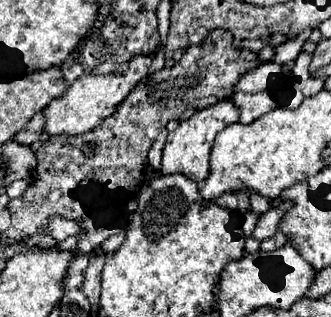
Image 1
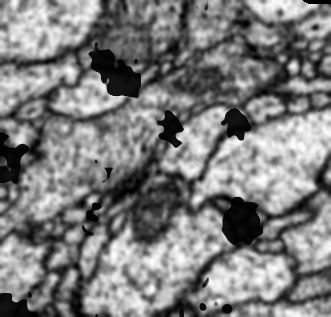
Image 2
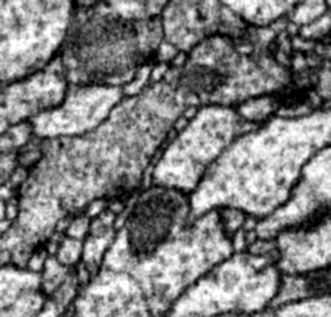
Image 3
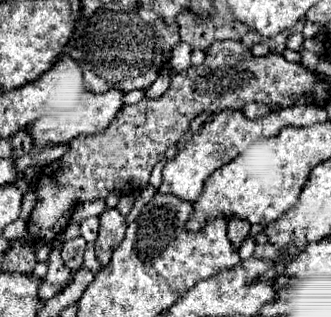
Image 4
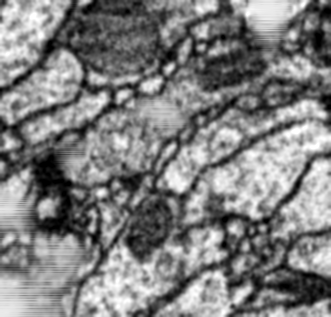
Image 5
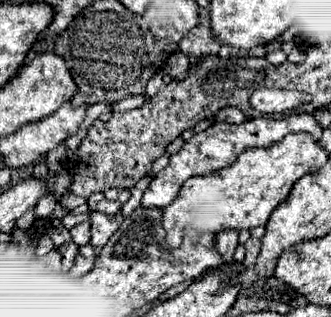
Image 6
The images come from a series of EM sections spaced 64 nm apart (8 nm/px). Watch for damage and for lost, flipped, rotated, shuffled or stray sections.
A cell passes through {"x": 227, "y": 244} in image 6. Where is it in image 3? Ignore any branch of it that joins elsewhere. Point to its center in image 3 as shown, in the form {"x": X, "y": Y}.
{"x": 233, "y": 220}

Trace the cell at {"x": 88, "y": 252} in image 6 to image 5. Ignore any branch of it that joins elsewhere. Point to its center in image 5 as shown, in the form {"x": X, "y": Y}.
{"x": 91, "y": 260}

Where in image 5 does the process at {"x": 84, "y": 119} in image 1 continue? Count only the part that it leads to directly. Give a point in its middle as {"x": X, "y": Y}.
{"x": 87, "y": 107}

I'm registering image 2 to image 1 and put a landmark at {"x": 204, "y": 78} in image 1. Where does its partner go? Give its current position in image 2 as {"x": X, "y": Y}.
{"x": 219, "y": 79}

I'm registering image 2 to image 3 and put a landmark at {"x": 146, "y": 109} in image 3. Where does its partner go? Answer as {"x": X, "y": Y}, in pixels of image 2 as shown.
{"x": 159, "y": 102}

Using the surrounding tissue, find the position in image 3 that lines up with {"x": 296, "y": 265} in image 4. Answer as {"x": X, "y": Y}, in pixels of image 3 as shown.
{"x": 287, "y": 262}

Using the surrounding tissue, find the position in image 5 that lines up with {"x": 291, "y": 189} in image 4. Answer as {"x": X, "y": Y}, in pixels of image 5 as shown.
{"x": 290, "y": 181}

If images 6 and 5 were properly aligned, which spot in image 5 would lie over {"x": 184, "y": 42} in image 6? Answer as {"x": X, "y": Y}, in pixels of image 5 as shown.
{"x": 197, "y": 30}

